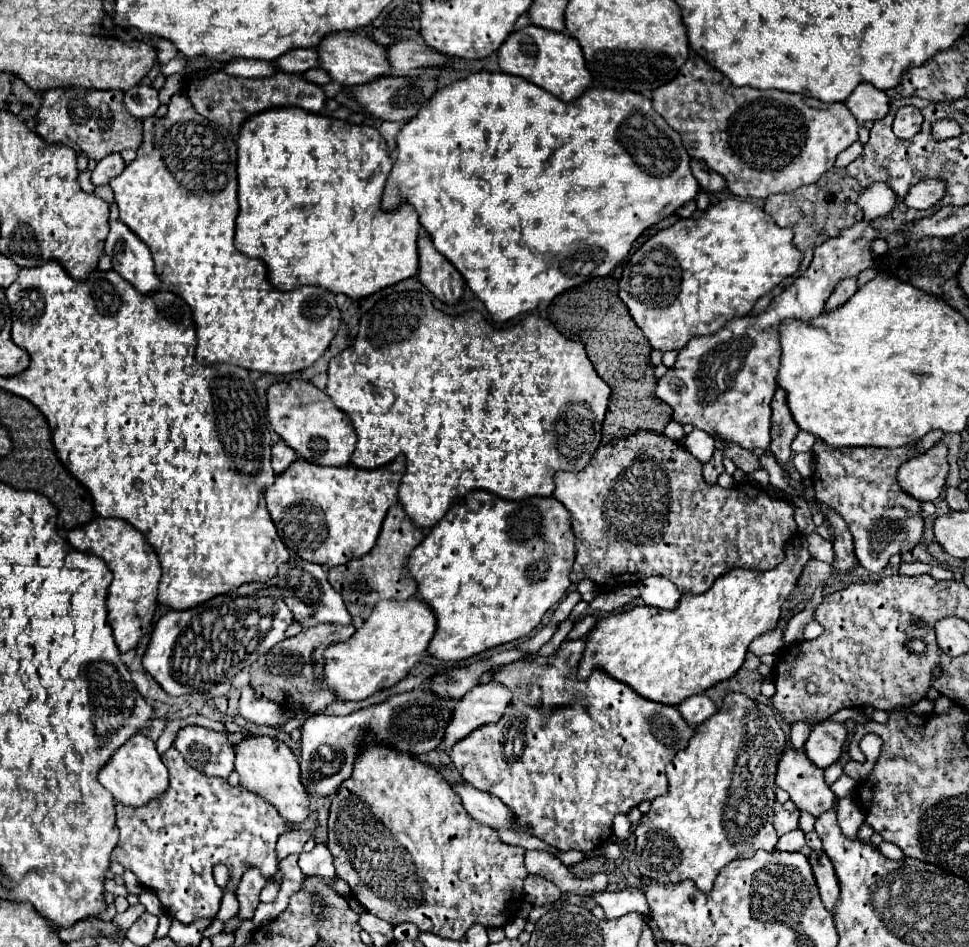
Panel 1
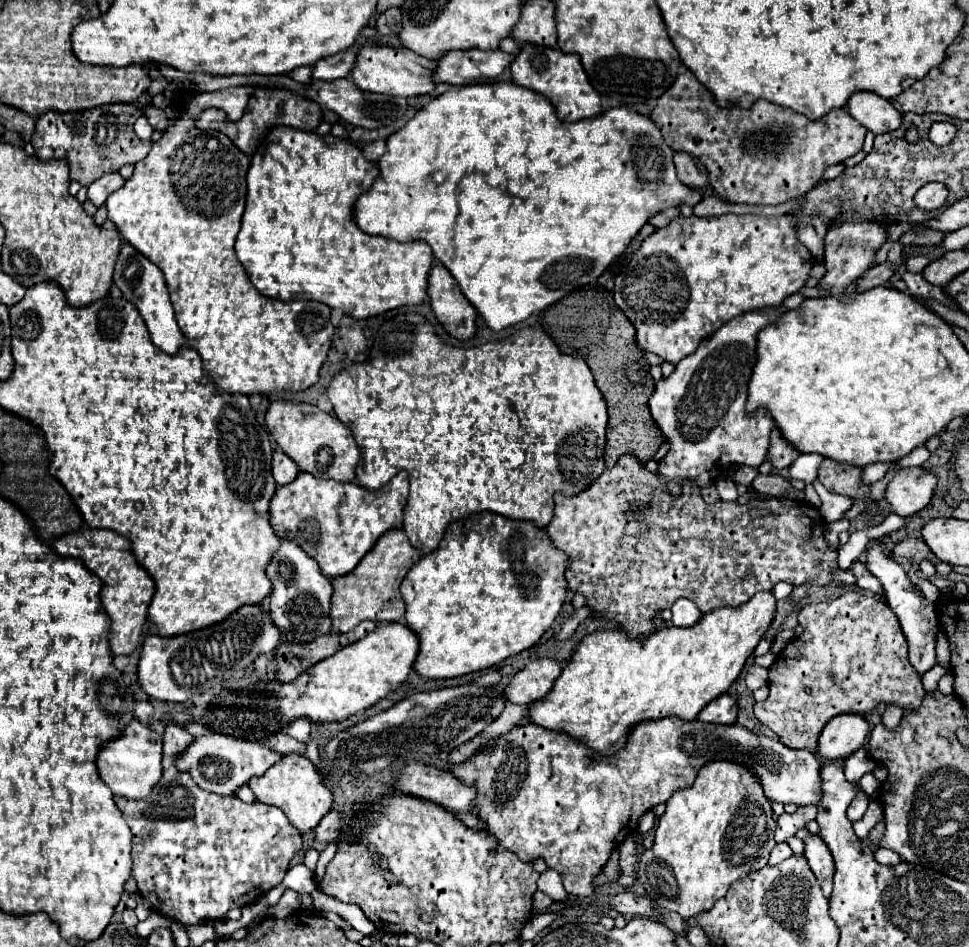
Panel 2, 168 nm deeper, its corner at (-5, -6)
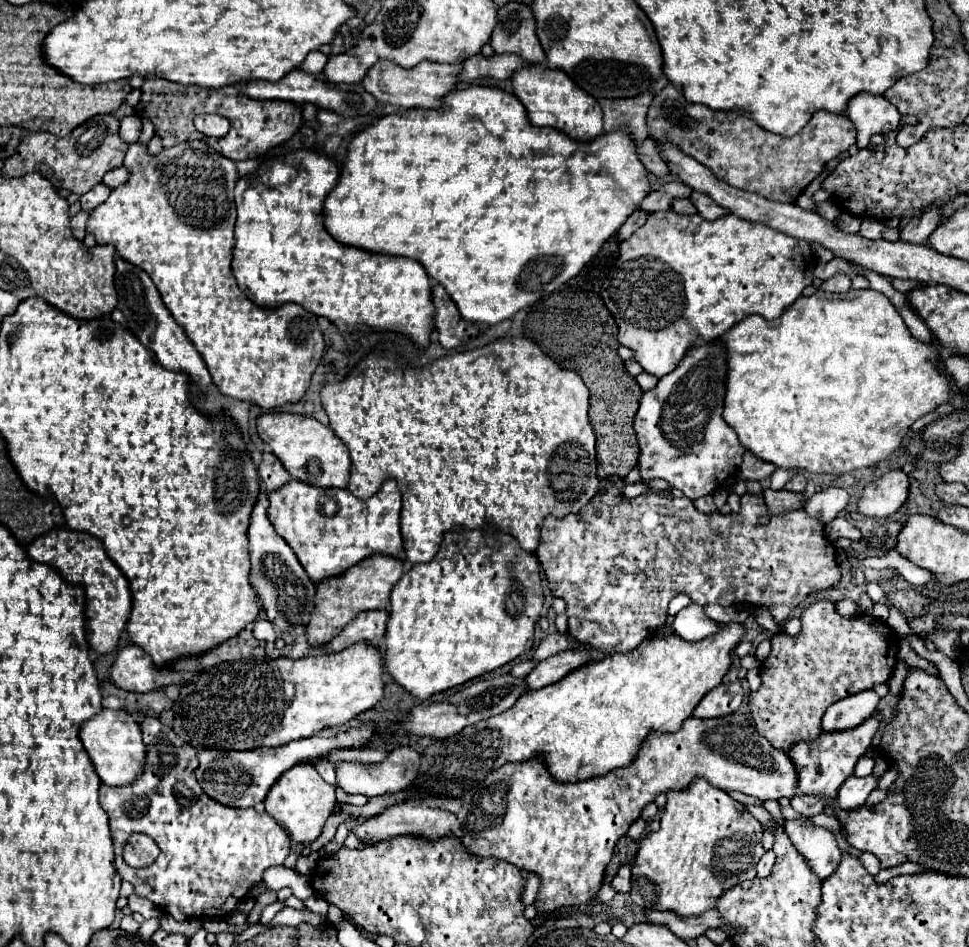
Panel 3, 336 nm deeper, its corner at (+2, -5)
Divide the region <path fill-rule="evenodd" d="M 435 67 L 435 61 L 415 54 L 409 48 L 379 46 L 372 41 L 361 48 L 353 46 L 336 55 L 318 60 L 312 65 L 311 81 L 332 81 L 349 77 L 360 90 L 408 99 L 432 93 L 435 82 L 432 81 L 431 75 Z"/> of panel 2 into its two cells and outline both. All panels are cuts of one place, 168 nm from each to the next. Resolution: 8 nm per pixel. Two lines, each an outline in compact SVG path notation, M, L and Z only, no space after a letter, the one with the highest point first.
M367 42L365 46L357 48L354 65L350 69L349 78L360 90L370 93L400 96L405 98L416 97L432 93L435 82L431 75L436 67L435 61L415 54L409 48L379 46L376 42Z
M353 46L336 55L318 60L312 65L311 81L332 81L349 77L356 54L357 48Z

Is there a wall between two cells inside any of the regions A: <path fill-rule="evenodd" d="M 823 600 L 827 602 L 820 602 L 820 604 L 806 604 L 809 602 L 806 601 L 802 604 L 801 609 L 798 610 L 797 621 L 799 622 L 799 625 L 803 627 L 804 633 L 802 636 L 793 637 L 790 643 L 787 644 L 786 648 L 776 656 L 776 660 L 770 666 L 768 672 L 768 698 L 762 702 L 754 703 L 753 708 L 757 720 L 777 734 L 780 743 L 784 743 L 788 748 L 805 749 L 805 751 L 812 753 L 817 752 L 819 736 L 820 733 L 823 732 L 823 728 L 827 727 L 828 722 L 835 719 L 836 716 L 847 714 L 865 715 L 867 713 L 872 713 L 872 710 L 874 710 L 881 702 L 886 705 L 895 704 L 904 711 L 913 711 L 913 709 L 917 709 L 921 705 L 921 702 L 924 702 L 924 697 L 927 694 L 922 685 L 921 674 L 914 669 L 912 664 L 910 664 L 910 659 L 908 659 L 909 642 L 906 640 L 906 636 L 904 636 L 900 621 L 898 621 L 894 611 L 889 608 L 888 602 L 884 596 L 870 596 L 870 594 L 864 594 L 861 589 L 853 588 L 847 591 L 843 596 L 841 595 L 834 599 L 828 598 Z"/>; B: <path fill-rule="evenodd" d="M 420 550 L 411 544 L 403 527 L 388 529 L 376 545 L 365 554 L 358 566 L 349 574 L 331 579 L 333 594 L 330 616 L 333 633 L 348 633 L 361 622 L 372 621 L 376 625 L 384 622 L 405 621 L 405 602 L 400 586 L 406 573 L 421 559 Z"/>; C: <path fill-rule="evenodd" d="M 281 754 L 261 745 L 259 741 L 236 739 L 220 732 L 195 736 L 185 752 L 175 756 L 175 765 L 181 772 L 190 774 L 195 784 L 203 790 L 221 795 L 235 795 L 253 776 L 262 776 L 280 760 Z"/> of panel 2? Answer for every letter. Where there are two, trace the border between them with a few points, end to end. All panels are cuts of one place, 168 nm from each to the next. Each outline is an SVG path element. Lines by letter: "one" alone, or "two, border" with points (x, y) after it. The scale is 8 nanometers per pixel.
A: one
B: one
C: one

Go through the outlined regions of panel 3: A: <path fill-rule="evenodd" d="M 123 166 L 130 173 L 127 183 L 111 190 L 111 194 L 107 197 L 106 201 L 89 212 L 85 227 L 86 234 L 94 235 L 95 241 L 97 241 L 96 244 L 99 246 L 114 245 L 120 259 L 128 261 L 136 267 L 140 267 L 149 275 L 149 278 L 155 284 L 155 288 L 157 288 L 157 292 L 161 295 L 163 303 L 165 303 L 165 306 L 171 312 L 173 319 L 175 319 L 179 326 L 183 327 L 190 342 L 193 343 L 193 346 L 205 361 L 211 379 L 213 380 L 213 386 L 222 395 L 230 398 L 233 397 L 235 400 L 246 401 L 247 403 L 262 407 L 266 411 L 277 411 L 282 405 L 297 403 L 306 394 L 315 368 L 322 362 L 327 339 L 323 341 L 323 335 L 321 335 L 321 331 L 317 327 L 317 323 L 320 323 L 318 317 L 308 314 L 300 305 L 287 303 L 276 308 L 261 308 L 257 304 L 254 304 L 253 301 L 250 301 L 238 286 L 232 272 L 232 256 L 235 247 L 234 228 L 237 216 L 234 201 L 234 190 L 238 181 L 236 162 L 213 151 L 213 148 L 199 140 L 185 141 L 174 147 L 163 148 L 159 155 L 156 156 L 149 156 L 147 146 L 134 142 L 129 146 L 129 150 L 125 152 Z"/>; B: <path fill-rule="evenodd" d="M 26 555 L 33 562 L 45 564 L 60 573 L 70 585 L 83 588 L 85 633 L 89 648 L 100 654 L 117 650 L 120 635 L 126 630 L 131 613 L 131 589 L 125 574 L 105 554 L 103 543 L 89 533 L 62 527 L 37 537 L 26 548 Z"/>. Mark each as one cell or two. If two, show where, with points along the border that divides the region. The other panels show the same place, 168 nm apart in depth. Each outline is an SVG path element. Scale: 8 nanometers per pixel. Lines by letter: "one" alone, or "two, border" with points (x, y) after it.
A: one
B: one

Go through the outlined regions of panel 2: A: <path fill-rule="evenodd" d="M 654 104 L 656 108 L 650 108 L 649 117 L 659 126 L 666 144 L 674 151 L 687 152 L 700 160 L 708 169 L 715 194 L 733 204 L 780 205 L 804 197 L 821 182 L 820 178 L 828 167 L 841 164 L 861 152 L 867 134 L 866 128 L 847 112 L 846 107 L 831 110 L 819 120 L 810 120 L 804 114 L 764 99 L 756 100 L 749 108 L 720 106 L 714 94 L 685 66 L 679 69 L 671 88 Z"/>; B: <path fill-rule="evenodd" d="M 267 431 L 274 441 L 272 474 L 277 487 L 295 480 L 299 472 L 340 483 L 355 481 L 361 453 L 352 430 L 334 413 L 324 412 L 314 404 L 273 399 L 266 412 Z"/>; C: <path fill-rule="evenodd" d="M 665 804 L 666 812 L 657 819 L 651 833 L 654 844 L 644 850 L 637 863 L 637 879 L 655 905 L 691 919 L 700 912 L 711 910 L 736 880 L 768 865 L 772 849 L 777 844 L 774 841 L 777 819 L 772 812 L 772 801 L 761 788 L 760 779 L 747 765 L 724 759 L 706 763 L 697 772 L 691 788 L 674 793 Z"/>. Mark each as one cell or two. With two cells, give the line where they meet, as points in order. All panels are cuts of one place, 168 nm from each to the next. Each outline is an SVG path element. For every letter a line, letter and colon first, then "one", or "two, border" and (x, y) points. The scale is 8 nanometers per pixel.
A: one
B: two, border (276, 448), (280, 448), (300, 471)
C: one

